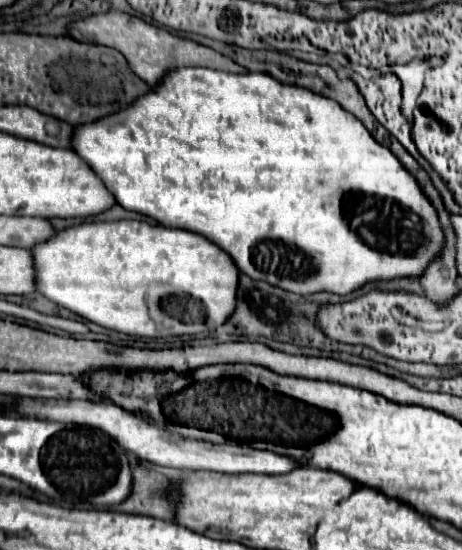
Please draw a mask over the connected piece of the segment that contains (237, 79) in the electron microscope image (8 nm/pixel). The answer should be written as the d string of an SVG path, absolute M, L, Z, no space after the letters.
M178 68L172 70L164 82L154 88L154 92L146 94L146 98L138 98L134 106L106 116L90 126L78 126L74 130L74 146L72 150L80 154L94 172L102 178L106 188L116 196L118 204L124 210L138 212L154 218L162 226L182 228L196 234L206 236L222 250L226 250L240 272L254 280L264 280L272 286L294 294L314 294L314 292L332 292L338 296L346 296L368 282L378 280L394 280L394 278L422 278L426 268L442 254L444 250L444 230L438 220L436 208L422 192L418 180L402 166L402 162L386 150L386 146L378 144L364 124L346 112L338 102L316 96L314 92L298 86L286 86L274 82L274 78L266 78L264 74L228 74L206 68Z

